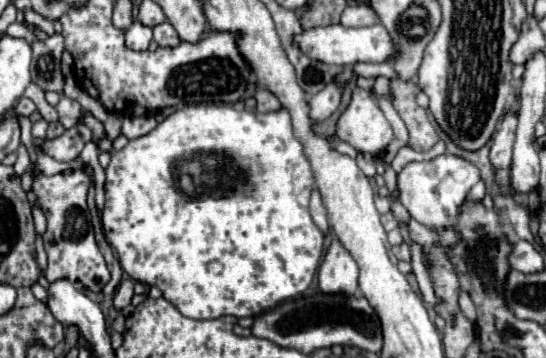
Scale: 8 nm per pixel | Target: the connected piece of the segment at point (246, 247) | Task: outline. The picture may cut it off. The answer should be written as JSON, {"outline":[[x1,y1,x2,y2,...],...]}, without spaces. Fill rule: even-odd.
{"outline":[[181,102,168,119,164,119,152,133,148,133,148,137,132,139,132,141,128,141,128,145,122,151,114,151,112,161,106,169,106,205,102,209,102,225,104,225,106,241,116,249,122,269,134,281,140,281,146,285,156,285,162,291,164,299,168,299,184,317,190,317,190,319,216,319,222,315,254,317,256,313,262,313,264,309,270,309,272,305,278,305,280,301,292,299,298,293,308,289,308,285,312,283,312,279,318,271,318,265,320,265,322,253,324,253,324,233,314,225,314,221,308,213,308,201,310,201,310,193,314,189,314,177,312,177,308,159,302,153,302,145,296,141,296,137,292,133,292,123,290,123,288,111,280,109,278,113,250,113,246,109,238,111,241,106,241,102,238,102,237,107,236,103,190,103,190,105,186,105],[188,153,194,153,194,155,174,167,174,185,182,195,186,195,188,199,200,199,208,193,234,189,238,185,240,185,240,189,236,189,236,193,228,193,228,197,204,197,204,201,184,201,184,197,180,197,180,193,172,193,172,161,180,161,180,157,188,157]]}

